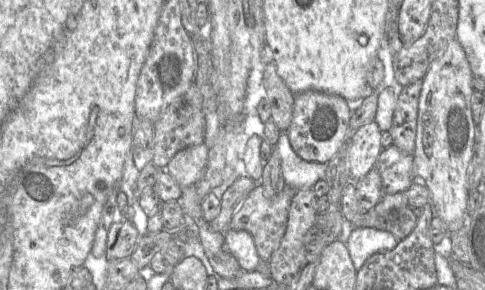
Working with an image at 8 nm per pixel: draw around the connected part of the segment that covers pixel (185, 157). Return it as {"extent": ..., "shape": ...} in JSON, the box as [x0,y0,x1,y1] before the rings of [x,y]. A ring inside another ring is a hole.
{"extent":[166,143,208,187],"shape":[[[205,143],[179,151],[168,163],[166,170],[182,187],[196,185],[203,175],[208,159]]]}

